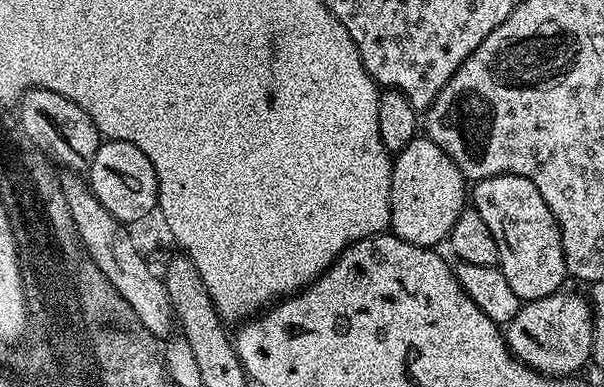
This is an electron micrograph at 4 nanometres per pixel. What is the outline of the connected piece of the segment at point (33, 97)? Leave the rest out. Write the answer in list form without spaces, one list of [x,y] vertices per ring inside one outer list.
[[[26,89],[16,106],[19,120],[22,121],[21,132],[31,139],[35,148],[52,159],[58,166],[69,171],[88,170],[95,159],[95,151],[101,145],[103,136],[97,125],[89,118],[89,110],[71,103],[63,95],[46,89]]]

